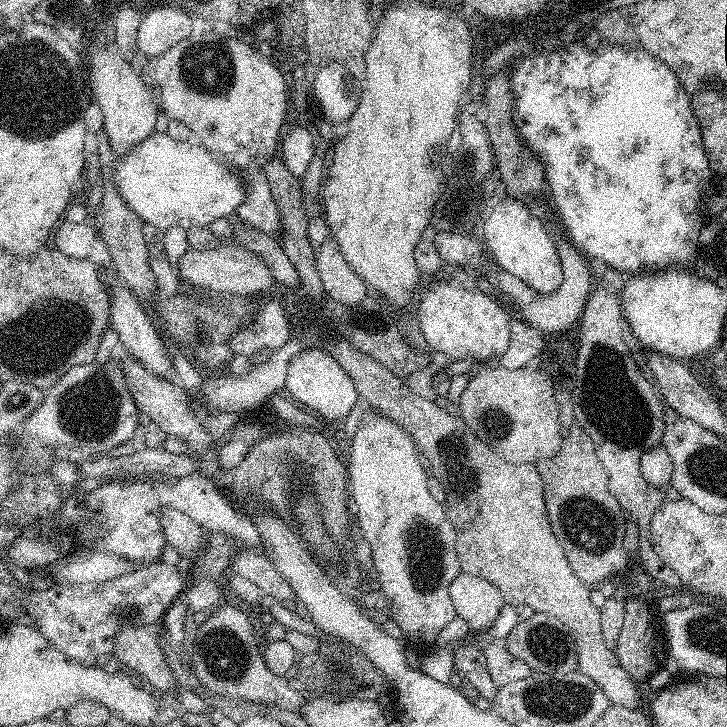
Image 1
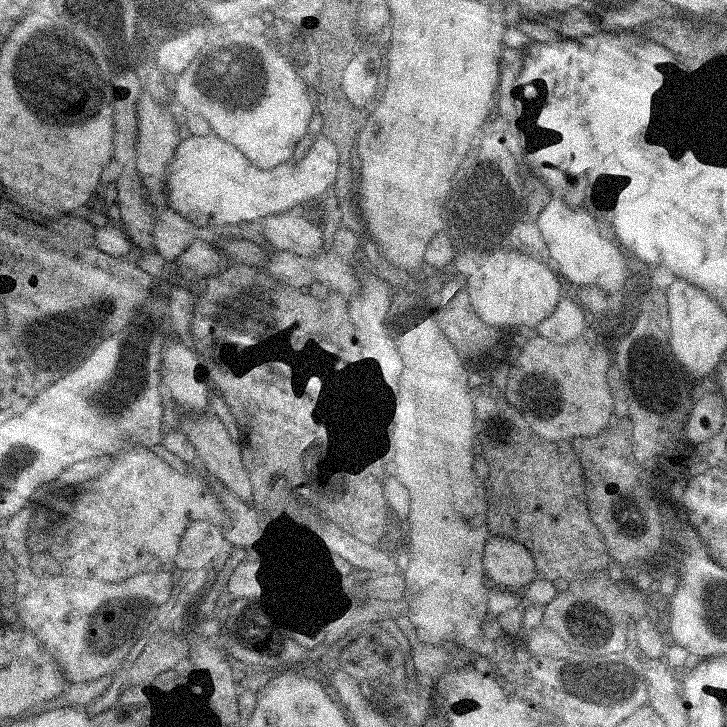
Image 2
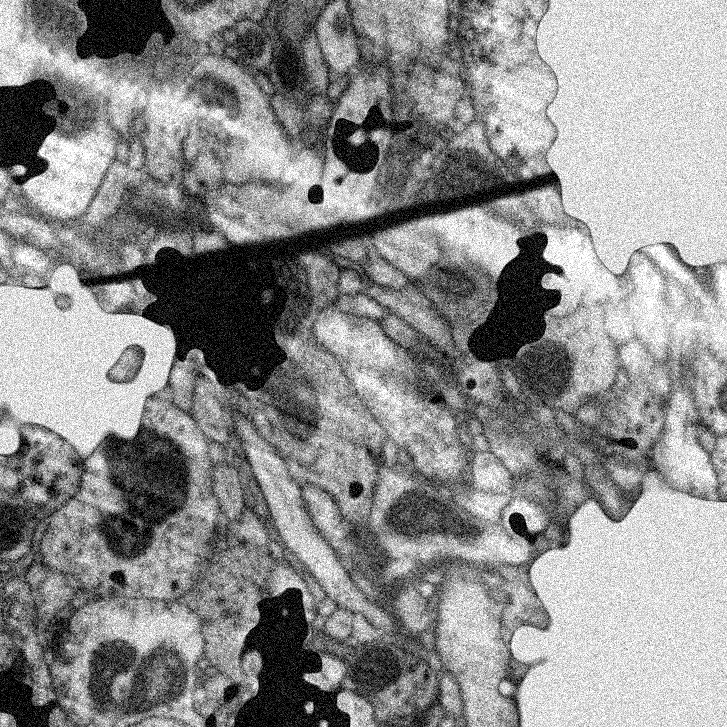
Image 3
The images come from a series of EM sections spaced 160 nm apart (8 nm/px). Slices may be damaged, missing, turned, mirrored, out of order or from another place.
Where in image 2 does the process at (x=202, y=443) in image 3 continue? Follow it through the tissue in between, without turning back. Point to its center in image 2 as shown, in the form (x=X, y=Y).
(x=128, y=522)

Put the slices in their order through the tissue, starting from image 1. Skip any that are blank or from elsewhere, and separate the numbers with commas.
1, 2, 3

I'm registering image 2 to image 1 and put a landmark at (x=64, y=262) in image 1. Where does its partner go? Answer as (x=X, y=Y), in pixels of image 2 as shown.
(x=81, y=256)

